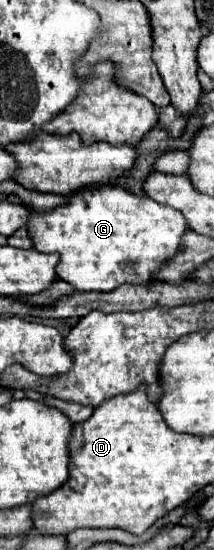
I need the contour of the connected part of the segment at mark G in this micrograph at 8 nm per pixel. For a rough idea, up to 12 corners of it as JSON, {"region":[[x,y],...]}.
{"region":[[119,185],[33,211],[37,251],[79,291],[147,285],[181,211]]}

